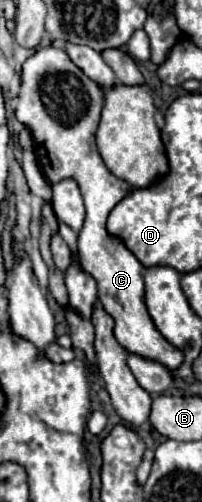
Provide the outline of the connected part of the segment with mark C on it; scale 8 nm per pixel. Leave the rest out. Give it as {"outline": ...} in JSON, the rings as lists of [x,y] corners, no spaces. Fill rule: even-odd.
{"outline":[[[46,46],[40,48],[38,52],[34,52],[24,64],[22,64],[22,76],[20,76],[20,92],[16,96],[16,118],[30,130],[32,138],[34,138],[34,152],[38,156],[38,164],[44,172],[44,176],[54,184],[62,178],[74,178],[80,184],[80,192],[86,204],[86,220],[82,230],[78,232],[78,254],[80,254],[80,264],[82,268],[94,276],[94,280],[98,282],[98,300],[104,306],[104,310],[114,318],[116,326],[114,326],[114,336],[118,340],[118,344],[136,356],[142,356],[146,360],[154,360],[164,364],[170,372],[180,368],[180,362],[184,362],[184,354],[174,348],[172,344],[168,344],[164,340],[164,336],[156,330],[146,304],[144,304],[144,278],[142,278],[142,270],[144,266],[136,260],[136,256],[114,236],[110,236],[106,232],[106,218],[110,214],[110,210],[128,194],[130,184],[116,178],[104,164],[104,160],[100,158],[98,150],[96,150],[96,128],[100,122],[100,110],[104,104],[104,92],[102,88],[92,82],[78,66],[74,66],[68,58],[68,54],[60,48],[54,46]]]}

